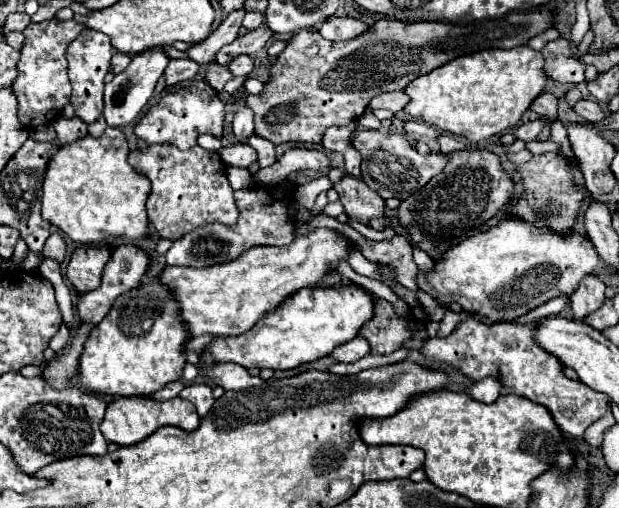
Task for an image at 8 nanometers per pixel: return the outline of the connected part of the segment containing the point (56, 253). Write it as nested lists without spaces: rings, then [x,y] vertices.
[[[59,230],[51,232],[51,236],[45,242],[42,255],[44,258],[53,258],[59,264],[63,262],[63,258],[65,258],[65,240],[59,234]]]

